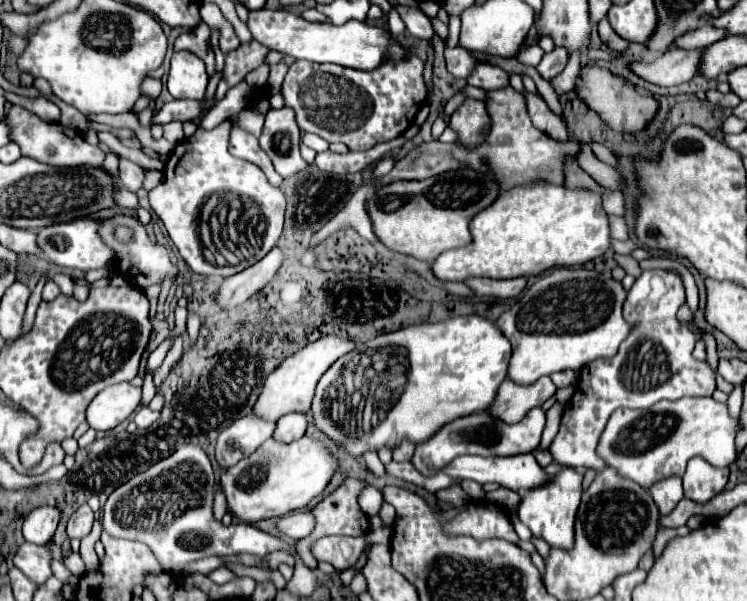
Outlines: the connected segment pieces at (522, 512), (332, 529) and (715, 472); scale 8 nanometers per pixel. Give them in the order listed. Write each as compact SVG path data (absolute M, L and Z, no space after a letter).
M574 468L560 470L546 484L536 486L522 496L518 516L532 530L534 536L544 538L550 546L572 548L572 544L574 544L574 516L576 516L576 510L580 504L580 494L582 494L582 474L578 474Z
M346 478L344 484L342 484L338 490L334 490L330 496L326 496L326 498L314 508L314 516L316 516L316 520L318 520L318 522L316 522L316 532L312 532L310 536L306 536L306 538L302 538L302 540L296 542L296 550L300 552L300 556L302 556L302 560L304 560L304 564L306 564L308 568L314 570L316 564L318 564L318 560L312 556L312 544L314 544L318 538L330 536L330 534L340 534L340 536L364 536L364 534L368 534L368 530L370 530L368 516L360 510L358 502L356 502L356 494L358 494L364 486L366 486L364 480Z
M692 458L682 480L684 498L704 504L724 490L728 482L728 468L712 468L712 464L708 464L704 458Z

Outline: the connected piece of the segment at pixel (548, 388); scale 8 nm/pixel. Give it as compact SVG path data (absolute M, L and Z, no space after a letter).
M542 376L528 386L520 386L506 378L504 384L500 384L498 388L498 396L496 402L490 406L490 412L512 424L518 422L528 410L542 406L548 398L554 396L554 392L556 386L552 384L550 376Z

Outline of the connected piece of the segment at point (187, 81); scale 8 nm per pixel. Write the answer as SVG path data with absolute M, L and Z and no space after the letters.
M176 52L172 56L172 66L168 74L168 92L174 98L202 100L206 94L208 74L204 62L190 52Z

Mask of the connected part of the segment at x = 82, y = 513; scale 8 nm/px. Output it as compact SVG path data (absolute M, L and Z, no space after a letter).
M82 504L68 520L68 538L84 538L90 534L94 524L94 512L88 504Z

